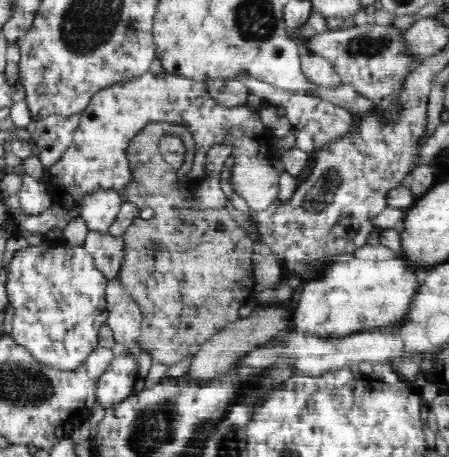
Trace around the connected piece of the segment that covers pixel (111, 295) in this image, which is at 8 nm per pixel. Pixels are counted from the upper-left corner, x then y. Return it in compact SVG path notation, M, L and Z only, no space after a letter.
M117 279L110 280L106 292L109 302L109 319L106 324L114 331L116 342L132 350L134 357L138 358L141 349L137 339L144 318L143 312Z

